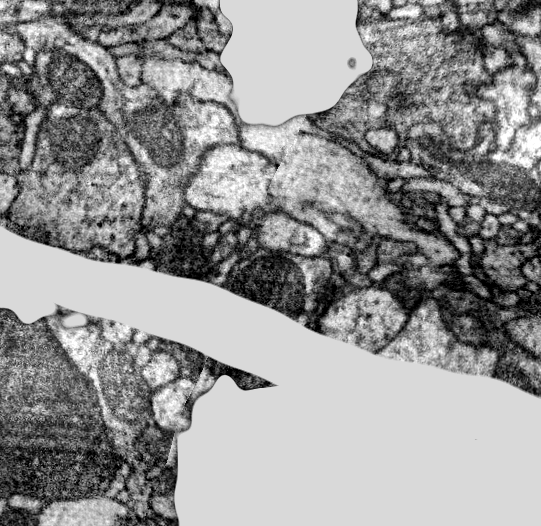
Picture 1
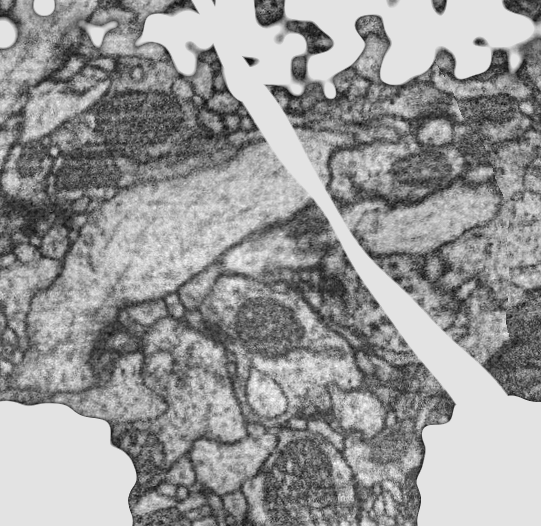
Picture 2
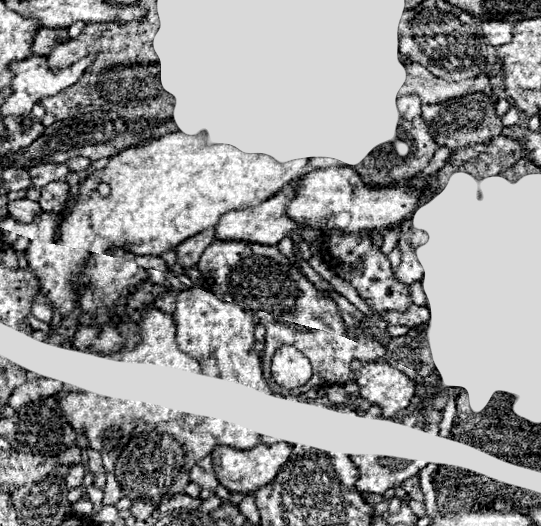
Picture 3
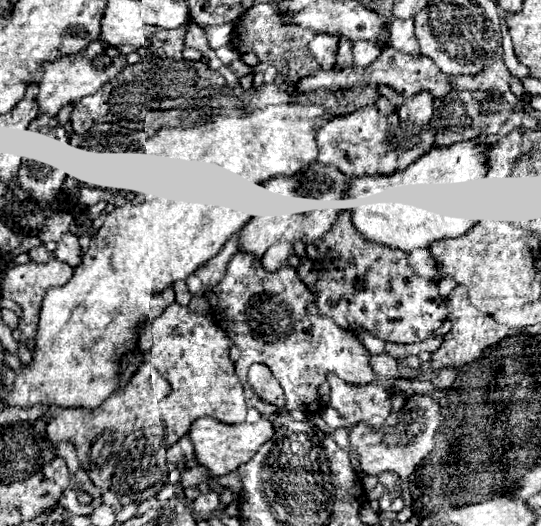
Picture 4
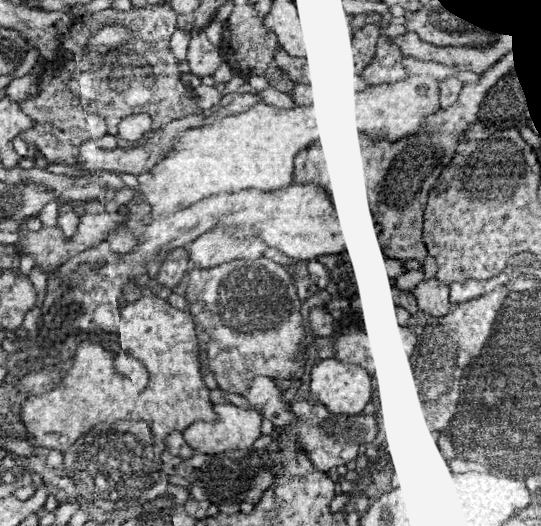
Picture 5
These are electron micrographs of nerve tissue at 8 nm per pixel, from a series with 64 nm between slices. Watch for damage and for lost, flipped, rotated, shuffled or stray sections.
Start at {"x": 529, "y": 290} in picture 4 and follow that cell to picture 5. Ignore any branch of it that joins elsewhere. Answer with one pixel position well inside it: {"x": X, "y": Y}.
{"x": 484, "y": 210}

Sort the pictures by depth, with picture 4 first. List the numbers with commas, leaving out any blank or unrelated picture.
4, 2, 3, 1, 5

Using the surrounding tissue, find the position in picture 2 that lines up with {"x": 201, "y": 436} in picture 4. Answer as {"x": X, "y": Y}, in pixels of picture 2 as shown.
{"x": 199, "y": 456}

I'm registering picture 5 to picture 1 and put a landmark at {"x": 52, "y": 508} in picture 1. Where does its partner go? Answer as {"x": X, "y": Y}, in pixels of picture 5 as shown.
{"x": 519, "y": 486}

